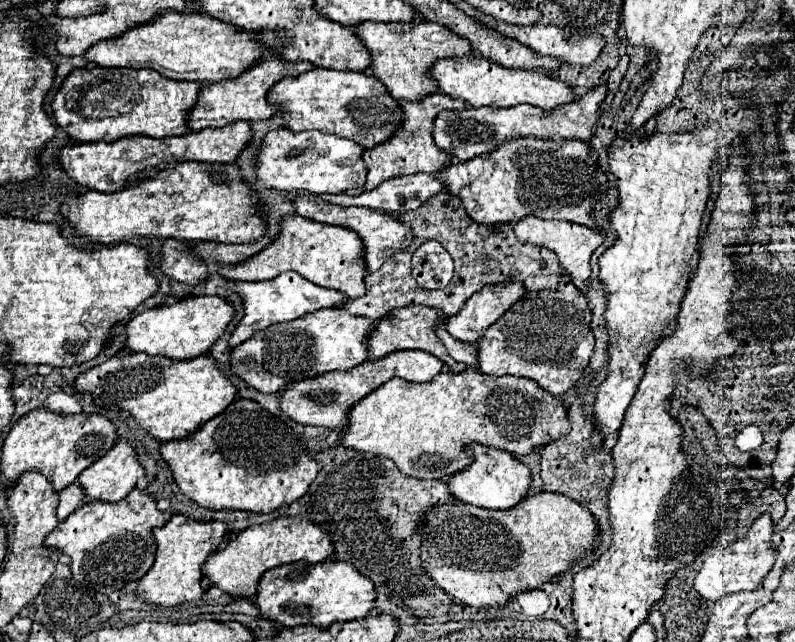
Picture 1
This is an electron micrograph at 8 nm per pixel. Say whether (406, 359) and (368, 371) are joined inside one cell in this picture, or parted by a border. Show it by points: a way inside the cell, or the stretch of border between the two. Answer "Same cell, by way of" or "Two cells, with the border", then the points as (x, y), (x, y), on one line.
Same cell, by way of (385, 362)

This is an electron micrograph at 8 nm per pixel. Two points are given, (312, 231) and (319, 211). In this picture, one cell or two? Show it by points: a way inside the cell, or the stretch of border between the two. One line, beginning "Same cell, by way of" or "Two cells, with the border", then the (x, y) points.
Two cells, with the border (296, 213), (303, 218), (308, 218), (315, 222), (352, 230), (361, 239), (363, 245), (363, 260), (366, 274)

